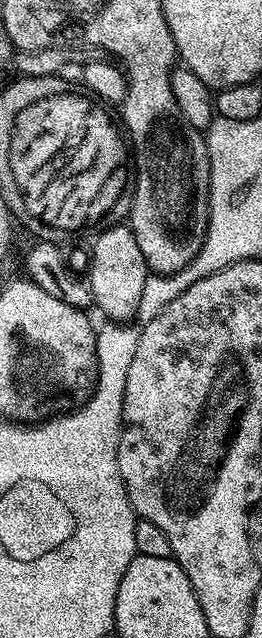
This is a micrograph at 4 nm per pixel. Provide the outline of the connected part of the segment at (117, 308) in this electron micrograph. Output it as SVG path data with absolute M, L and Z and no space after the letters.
M124 224L107 227L97 238L100 239L90 246L90 289L95 309L100 309L108 320L135 319L140 309L142 288L150 277L142 248L138 248L138 240L134 240L131 229Z

